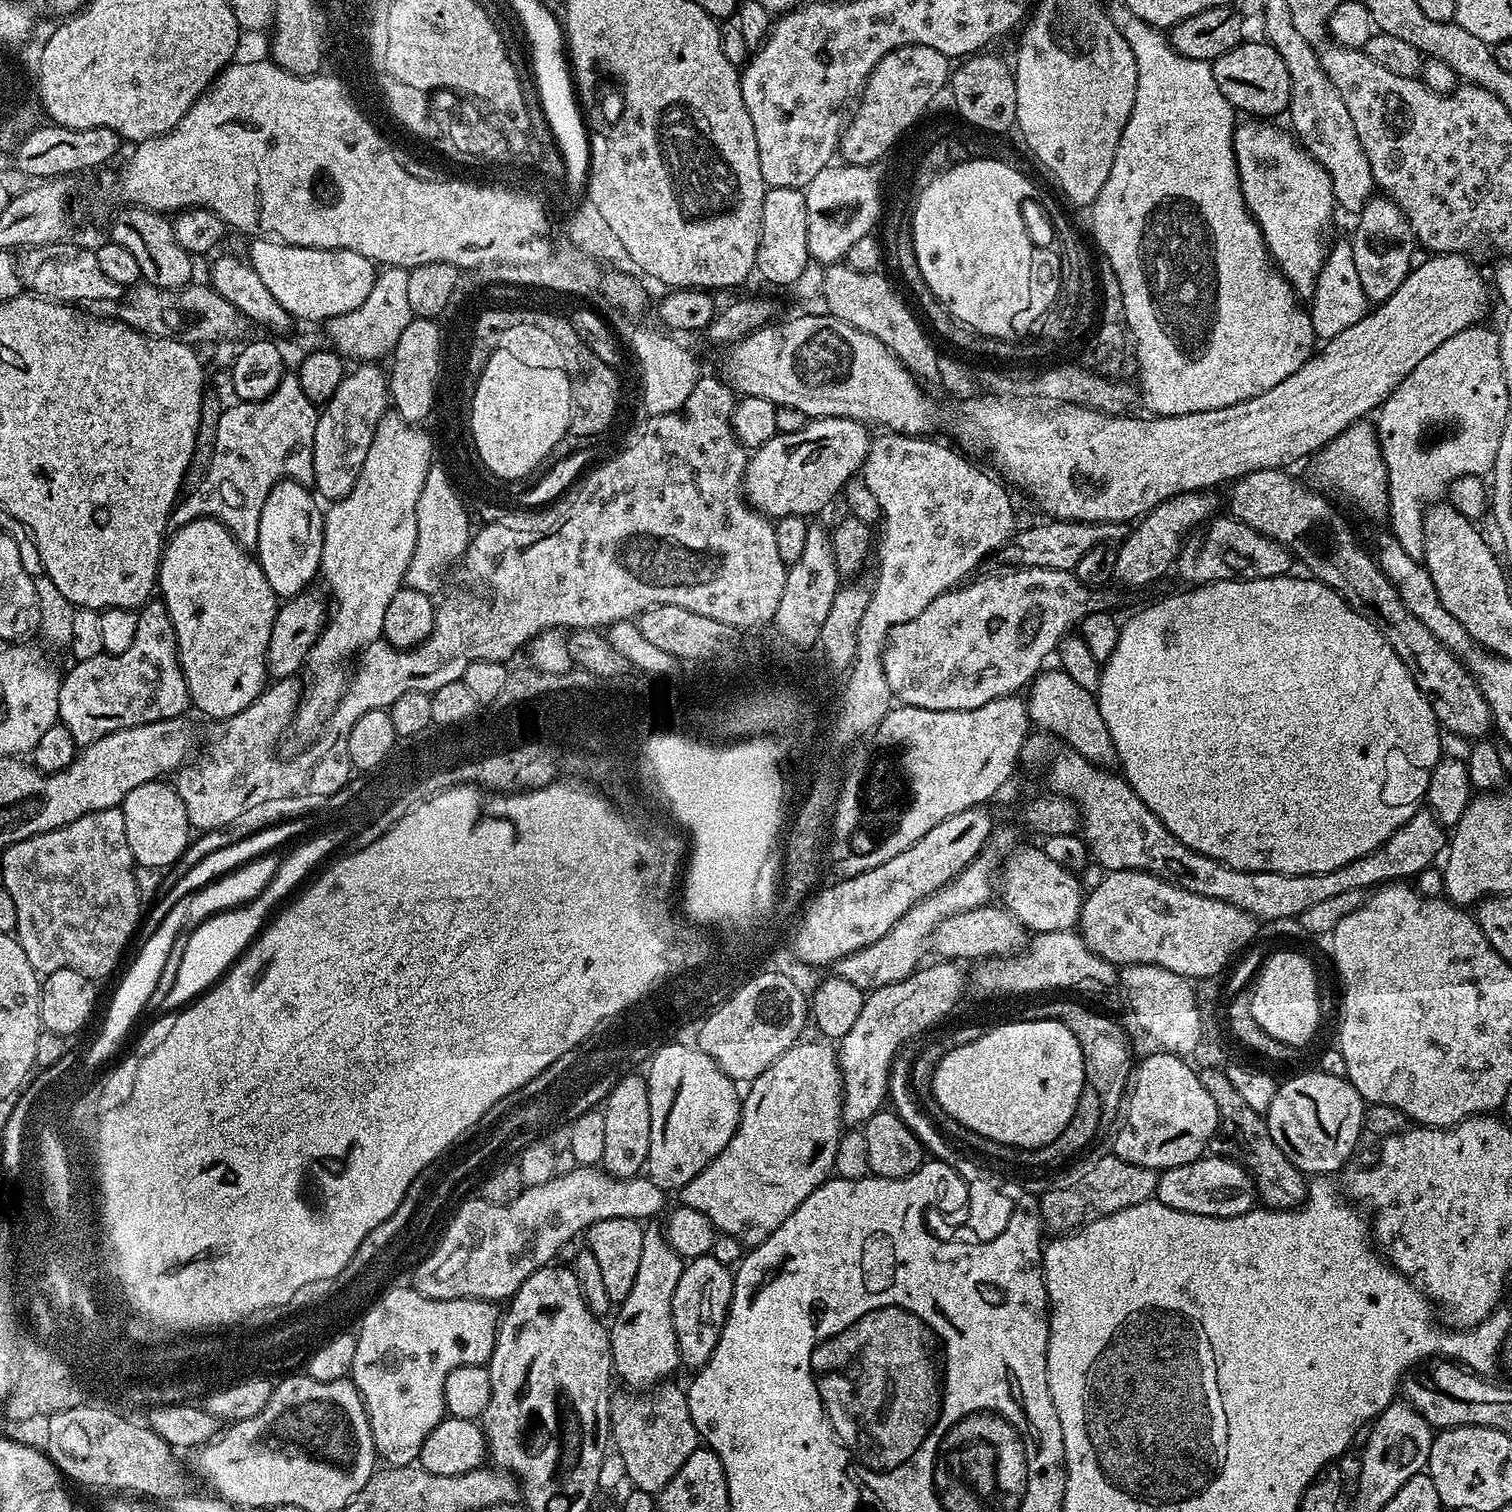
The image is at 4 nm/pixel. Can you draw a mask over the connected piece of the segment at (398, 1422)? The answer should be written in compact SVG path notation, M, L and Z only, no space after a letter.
M412 1286L390 1287L367 1309L355 1335L356 1349L354 1350L350 1378L356 1384L357 1390L360 1391L360 1397L364 1399L364 1409L368 1412L368 1421L372 1431L372 1445L376 1447L377 1457L385 1465L394 1468L406 1468L419 1461L422 1442L426 1442L426 1434L430 1434L430 1430L434 1430L434 1426L438 1426L438 1422L445 1419L446 1416L444 1410L446 1374L450 1374L450 1370L458 1370L458 1366L487 1365L494 1350L496 1332L500 1329L501 1315L501 1309L491 1300L435 1300L434 1298L426 1298Z

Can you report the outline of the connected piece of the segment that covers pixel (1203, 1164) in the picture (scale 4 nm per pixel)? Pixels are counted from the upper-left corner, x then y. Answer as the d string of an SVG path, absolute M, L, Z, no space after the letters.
M1208 1154L1189 1164L1163 1169L1159 1177L1155 1199L1186 1214L1218 1218L1241 1216L1252 1211L1258 1200L1256 1185L1252 1183L1248 1170L1236 1161L1229 1160L1227 1156Z

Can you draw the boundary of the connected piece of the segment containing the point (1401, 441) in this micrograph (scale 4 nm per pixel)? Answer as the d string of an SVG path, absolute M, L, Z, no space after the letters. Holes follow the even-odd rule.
M1473 326L1454 334L1454 338L1446 338L1434 354L1426 354L1400 385L1386 397L1378 409L1374 420L1376 437L1380 440L1380 449L1386 462L1388 475L1388 514L1392 520L1390 531L1398 542L1402 542L1402 550L1410 554L1410 558L1423 561L1424 546L1424 514L1427 502L1436 502L1448 491L1448 485L1465 474L1483 477L1491 473L1496 464L1498 442L1504 429L1504 411L1510 406L1510 397L1506 394L1506 378L1504 367L1500 364L1500 337L1495 331L1487 332L1484 326ZM1431 424L1453 424L1456 433L1449 440L1441 442L1437 448L1424 448L1420 439Z

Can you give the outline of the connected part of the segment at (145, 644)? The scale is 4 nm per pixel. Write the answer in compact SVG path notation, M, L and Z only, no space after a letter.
M159 598L149 599L136 612L138 630L122 654L101 654L75 661L68 673L63 673L58 690L59 723L70 730L78 746L98 742L114 730L142 726L159 720L174 720L189 711L188 687L176 655L176 635L170 614Z

